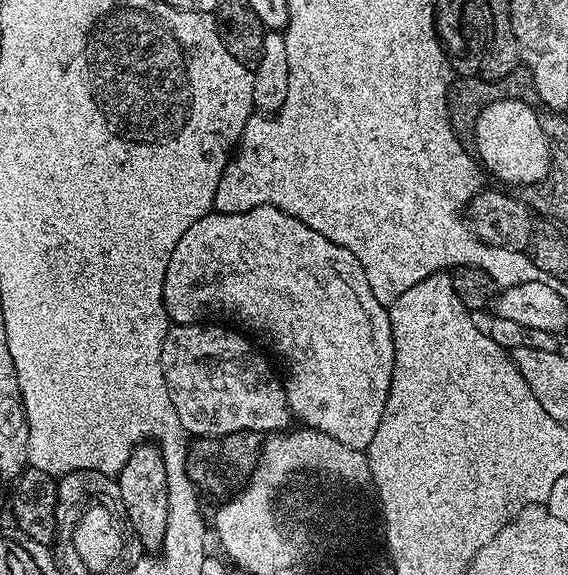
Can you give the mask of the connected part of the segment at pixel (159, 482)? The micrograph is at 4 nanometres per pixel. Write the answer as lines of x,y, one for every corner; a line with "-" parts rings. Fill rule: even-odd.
152,442
131,450
131,458
116,477
119,494
123,498
125,516
134,534
141,540
142,549
160,549
167,530
167,470
163,466
163,454

